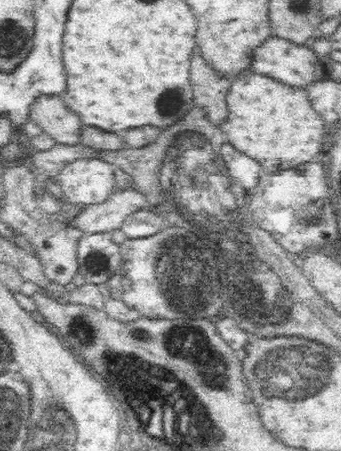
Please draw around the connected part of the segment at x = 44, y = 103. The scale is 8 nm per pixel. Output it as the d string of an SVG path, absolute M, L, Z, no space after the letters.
M42 94L30 104L28 121L48 133L58 144L78 144L82 125L72 113L56 95Z

